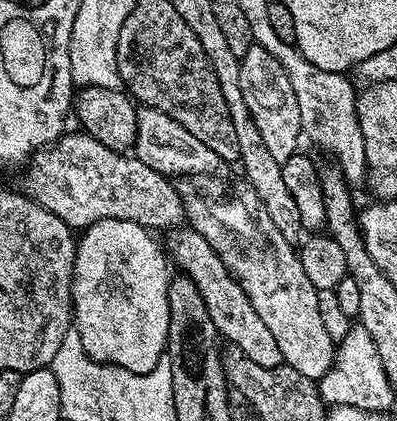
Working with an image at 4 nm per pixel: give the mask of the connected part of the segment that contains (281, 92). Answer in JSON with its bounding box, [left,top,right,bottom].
[239,44,303,162]

